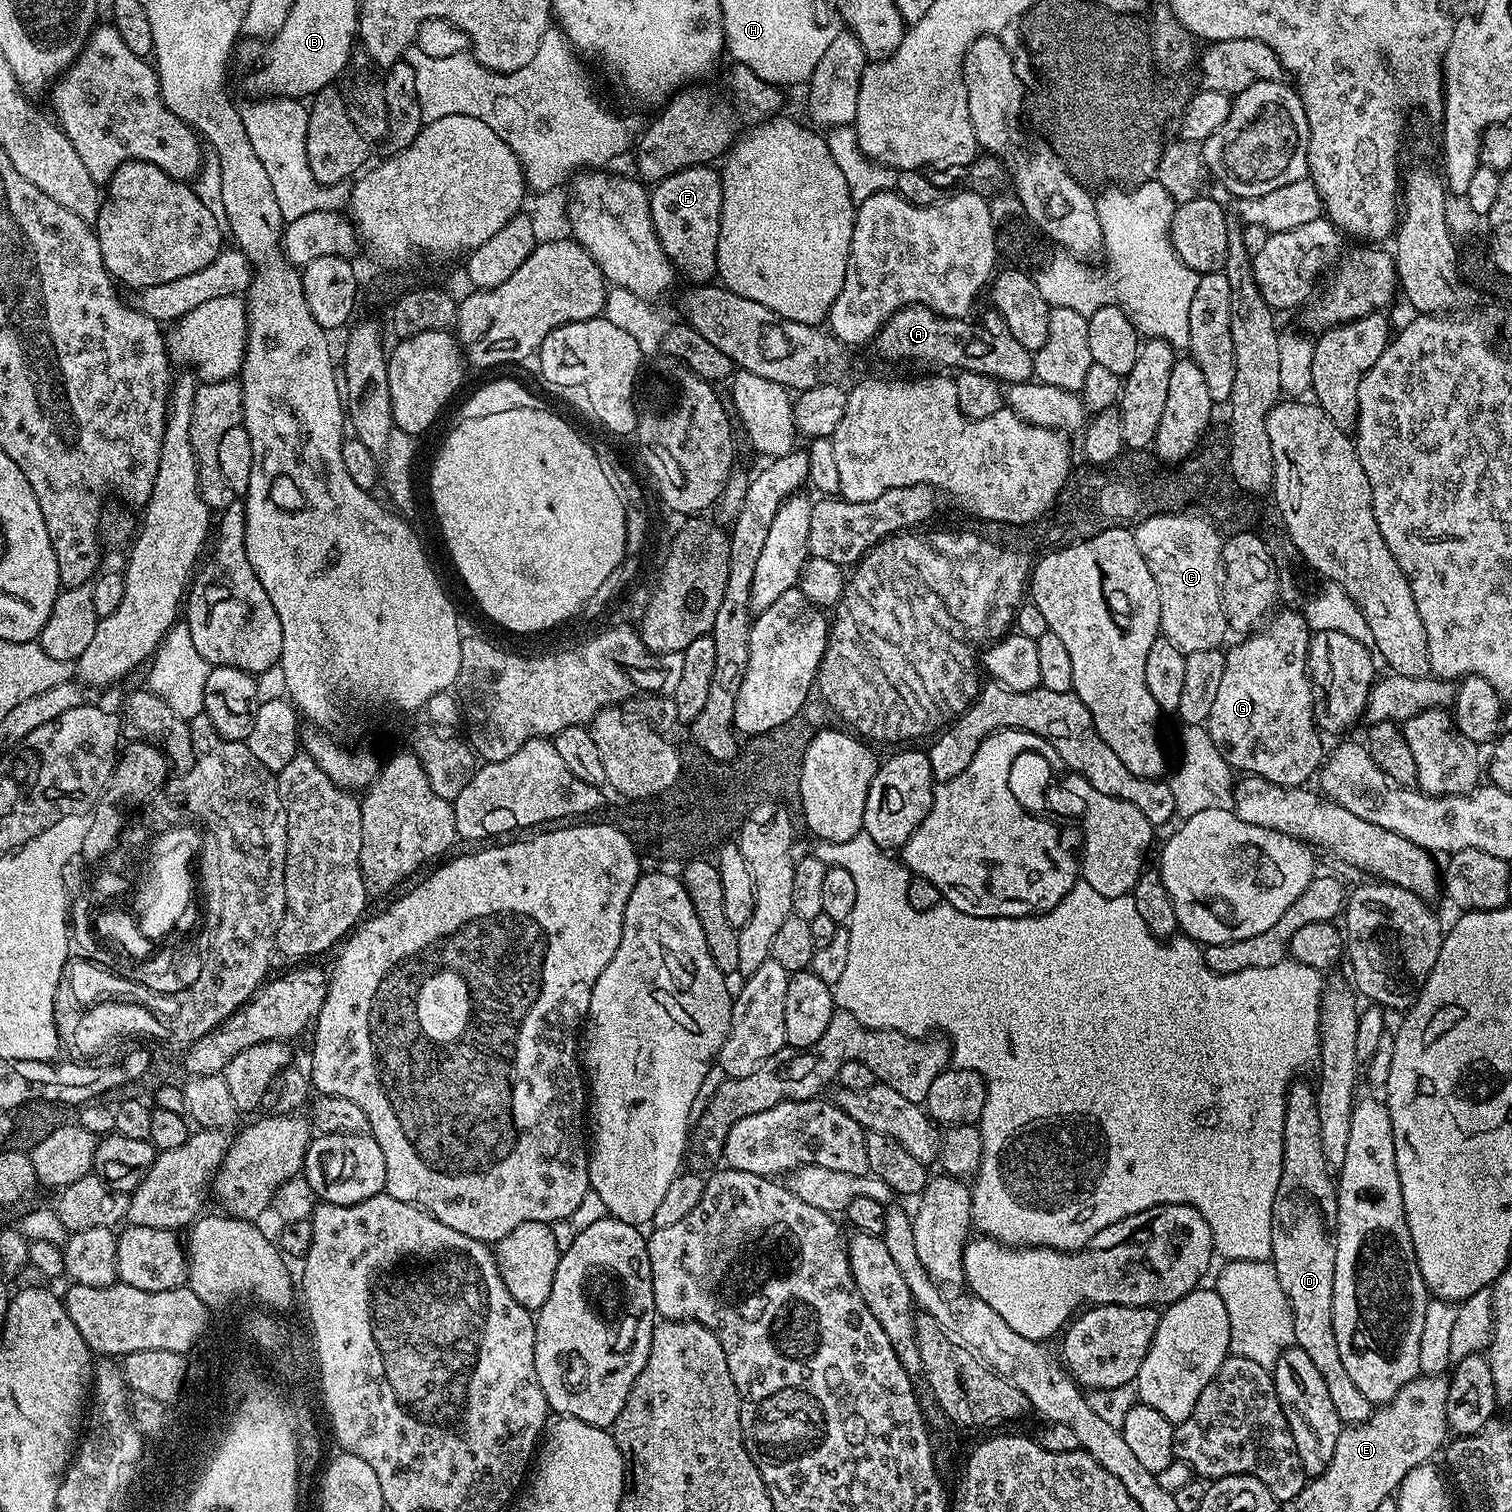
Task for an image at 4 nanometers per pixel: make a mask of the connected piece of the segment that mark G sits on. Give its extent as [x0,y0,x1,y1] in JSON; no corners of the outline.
[1206,611,1326,788]

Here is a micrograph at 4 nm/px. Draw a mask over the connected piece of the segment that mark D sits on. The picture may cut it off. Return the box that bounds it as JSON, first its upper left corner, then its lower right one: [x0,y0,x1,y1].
[1270,1078,1374,1426]

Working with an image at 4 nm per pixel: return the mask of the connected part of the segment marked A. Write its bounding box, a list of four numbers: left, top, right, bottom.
[874,304,1033,385]

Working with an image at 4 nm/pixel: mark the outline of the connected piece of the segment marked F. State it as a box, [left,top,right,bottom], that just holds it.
[650,164,724,286]

